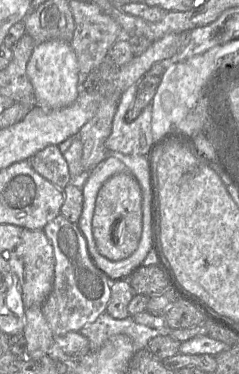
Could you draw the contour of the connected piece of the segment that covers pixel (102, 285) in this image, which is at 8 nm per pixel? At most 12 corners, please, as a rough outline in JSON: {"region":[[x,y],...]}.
{"region":[[77,223],[43,228],[55,258],[41,306],[54,336],[106,312],[112,281]]}

